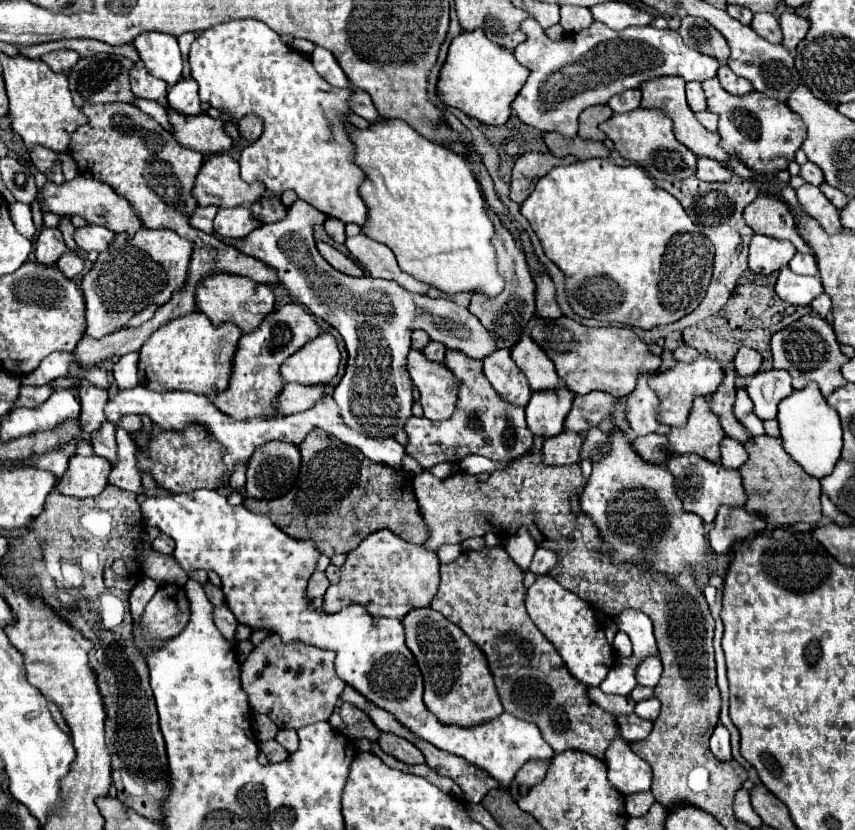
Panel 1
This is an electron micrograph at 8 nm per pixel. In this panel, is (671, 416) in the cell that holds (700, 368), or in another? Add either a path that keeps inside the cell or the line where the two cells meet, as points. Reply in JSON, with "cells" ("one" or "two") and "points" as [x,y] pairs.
{"cells":"one","points":[[674,417]]}

